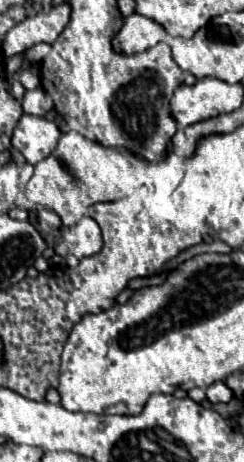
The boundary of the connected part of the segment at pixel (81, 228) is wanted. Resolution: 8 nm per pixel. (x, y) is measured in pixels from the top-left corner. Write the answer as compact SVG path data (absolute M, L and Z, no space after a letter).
M84 217L78 225L74 227L64 227L62 229L62 237L70 249L72 255L76 255L78 259L96 255L102 249L102 235L100 235L100 227L94 219Z

